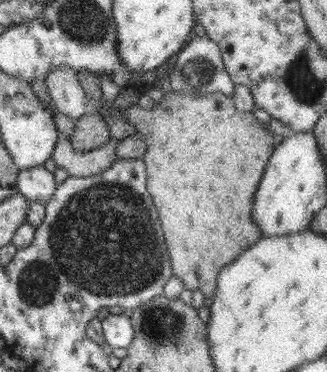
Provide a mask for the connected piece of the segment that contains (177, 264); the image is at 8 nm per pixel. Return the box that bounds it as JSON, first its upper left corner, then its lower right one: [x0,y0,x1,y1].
[123,90,278,298]

